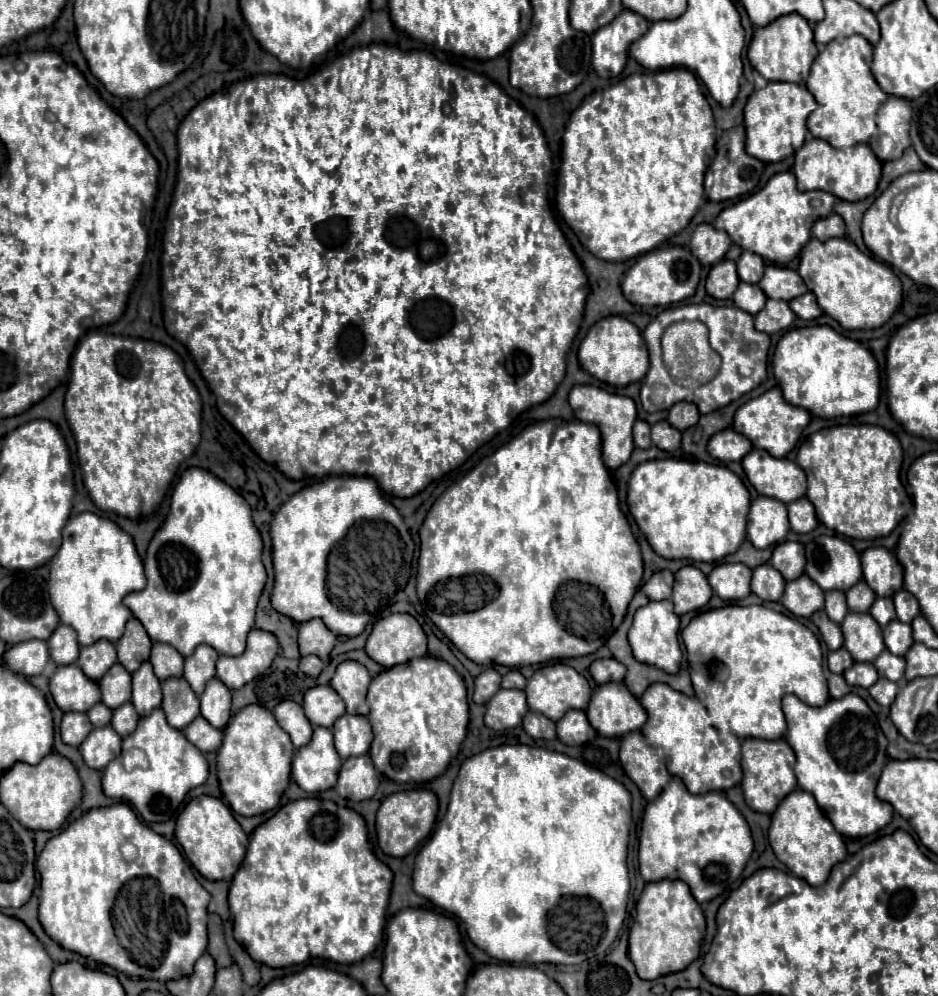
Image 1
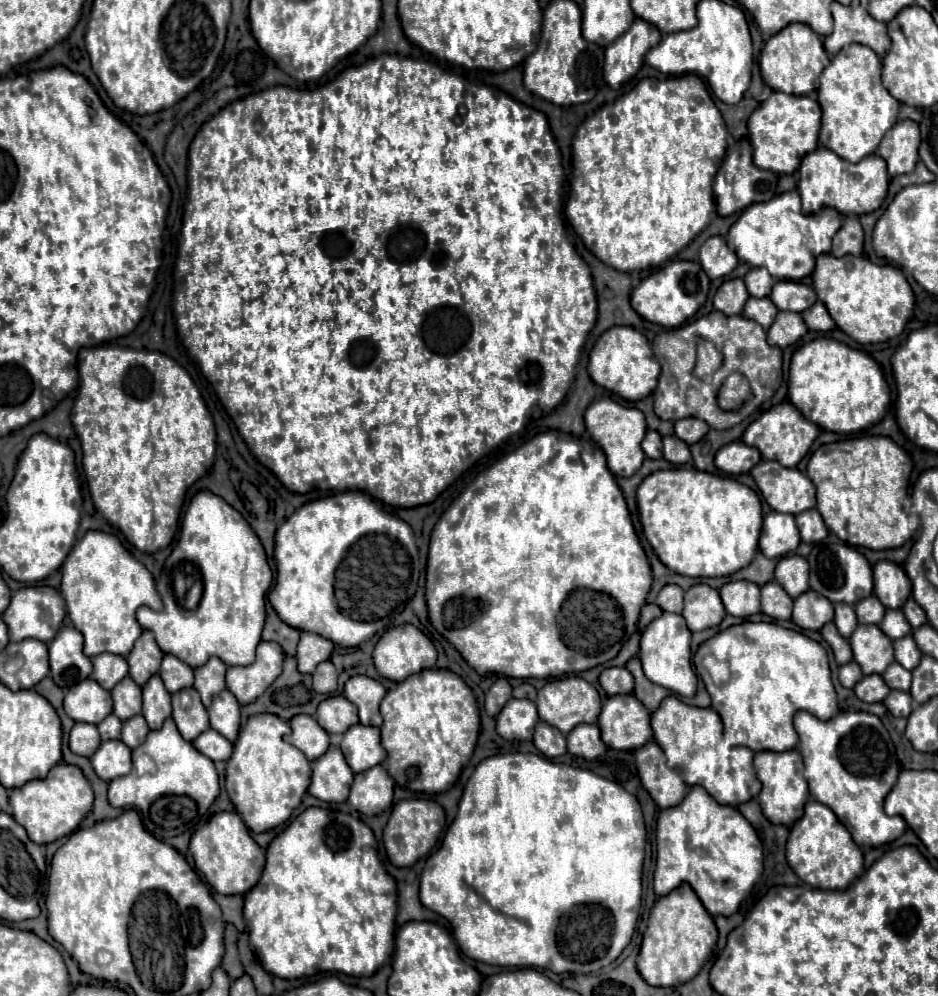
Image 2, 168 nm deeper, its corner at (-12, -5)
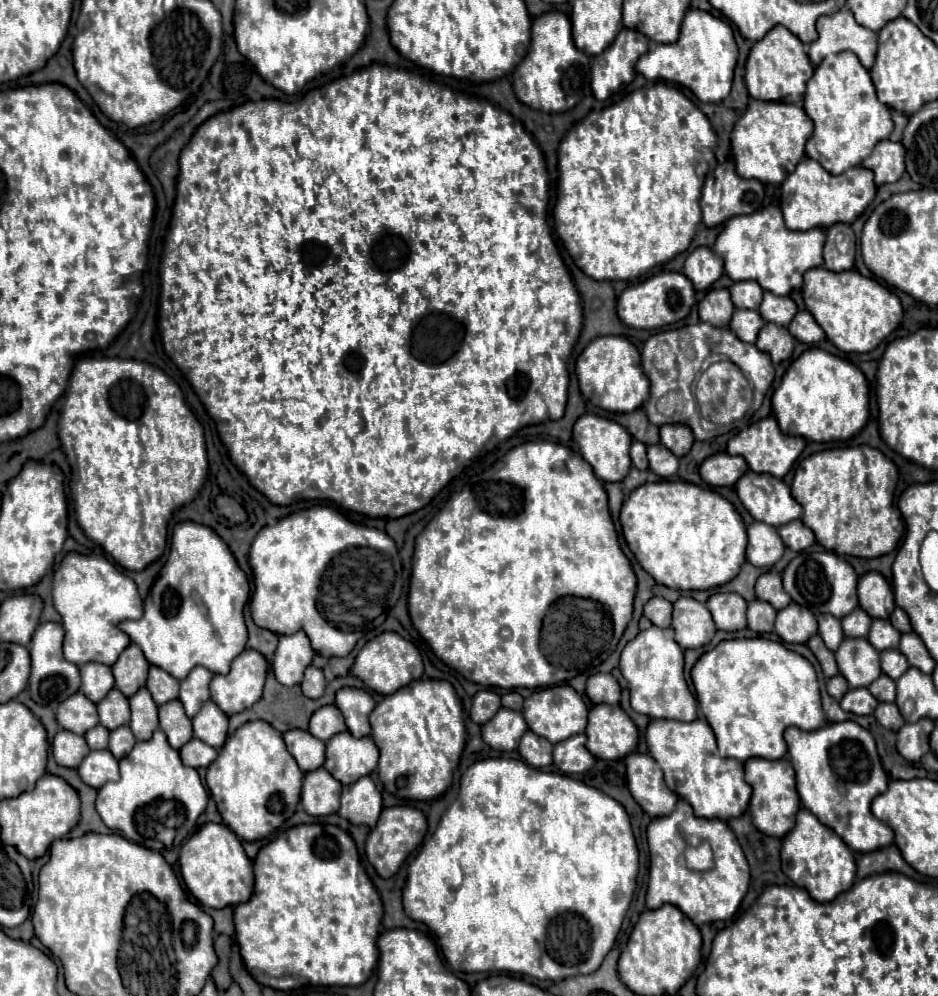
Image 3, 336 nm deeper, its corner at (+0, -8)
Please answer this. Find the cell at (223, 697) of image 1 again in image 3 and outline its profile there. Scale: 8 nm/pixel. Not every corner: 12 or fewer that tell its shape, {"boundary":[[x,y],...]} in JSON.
{"boundary":[[208,701],[192,719],[194,737],[220,749],[228,715]]}

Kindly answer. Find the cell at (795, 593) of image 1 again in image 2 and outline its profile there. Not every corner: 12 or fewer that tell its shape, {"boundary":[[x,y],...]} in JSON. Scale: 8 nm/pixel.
{"boundary":[[818,592],[794,600],[792,622],[820,630],[834,618],[834,606]]}

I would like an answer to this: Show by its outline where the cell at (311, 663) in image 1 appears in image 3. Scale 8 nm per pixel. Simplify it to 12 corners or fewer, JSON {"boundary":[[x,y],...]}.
{"boundary":[[316,667],[304,671],[302,693],[318,699],[324,693],[326,679]]}

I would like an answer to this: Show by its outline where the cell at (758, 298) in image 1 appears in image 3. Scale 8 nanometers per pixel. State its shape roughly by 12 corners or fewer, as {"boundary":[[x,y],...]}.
{"boundary":[[736,309],[730,329],[746,343],[754,343],[764,319],[760,313]]}

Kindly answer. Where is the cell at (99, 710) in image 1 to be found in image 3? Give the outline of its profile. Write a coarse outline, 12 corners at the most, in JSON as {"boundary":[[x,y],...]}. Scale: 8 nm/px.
{"boundary":[[102,725],[86,731],[90,749],[106,749],[110,731]]}

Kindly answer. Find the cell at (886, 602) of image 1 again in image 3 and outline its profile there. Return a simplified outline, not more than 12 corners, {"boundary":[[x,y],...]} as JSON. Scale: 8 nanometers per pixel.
{"boundary":[[874,619],[868,641],[896,649],[900,633],[888,619]]}

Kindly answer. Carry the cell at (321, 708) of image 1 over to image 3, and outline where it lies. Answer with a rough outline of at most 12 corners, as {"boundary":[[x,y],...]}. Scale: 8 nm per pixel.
{"boundary":[[336,705],[314,711],[308,731],[328,741],[346,731]]}

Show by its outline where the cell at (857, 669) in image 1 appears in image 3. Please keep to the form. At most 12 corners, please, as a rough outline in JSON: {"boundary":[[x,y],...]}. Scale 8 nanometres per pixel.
{"boundary":[[866,687],[850,689],[842,697],[844,711],[874,713],[878,701]]}

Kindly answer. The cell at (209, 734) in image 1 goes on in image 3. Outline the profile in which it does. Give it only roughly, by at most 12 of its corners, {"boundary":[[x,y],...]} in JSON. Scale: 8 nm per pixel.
{"boundary":[[202,739],[180,749],[188,767],[208,767],[218,751]]}

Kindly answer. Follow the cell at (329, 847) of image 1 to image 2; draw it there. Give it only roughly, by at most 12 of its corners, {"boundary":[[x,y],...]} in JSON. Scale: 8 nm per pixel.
{"boundary":[[308,808],[246,894],[284,980],[372,976],[396,882],[372,830]]}

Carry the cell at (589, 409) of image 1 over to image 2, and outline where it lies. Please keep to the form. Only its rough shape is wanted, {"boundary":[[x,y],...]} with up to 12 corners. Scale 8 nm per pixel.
{"boundary":[[610,398],[588,406],[590,438],[614,476],[642,466],[646,420]]}

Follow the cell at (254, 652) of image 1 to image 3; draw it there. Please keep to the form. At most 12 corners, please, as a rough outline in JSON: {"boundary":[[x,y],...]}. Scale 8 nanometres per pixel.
{"boundary":[[244,649],[214,675],[212,701],[234,715],[262,697],[264,655]]}

